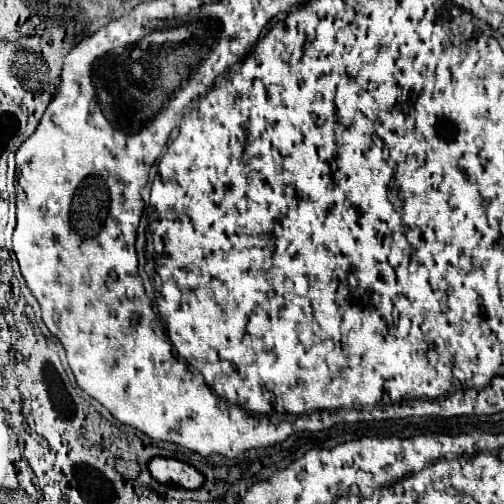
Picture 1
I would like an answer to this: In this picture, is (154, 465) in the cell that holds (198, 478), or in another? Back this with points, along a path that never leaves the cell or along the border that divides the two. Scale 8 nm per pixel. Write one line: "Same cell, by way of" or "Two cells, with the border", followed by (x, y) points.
Same cell, by way of (190, 484), (184, 481)

